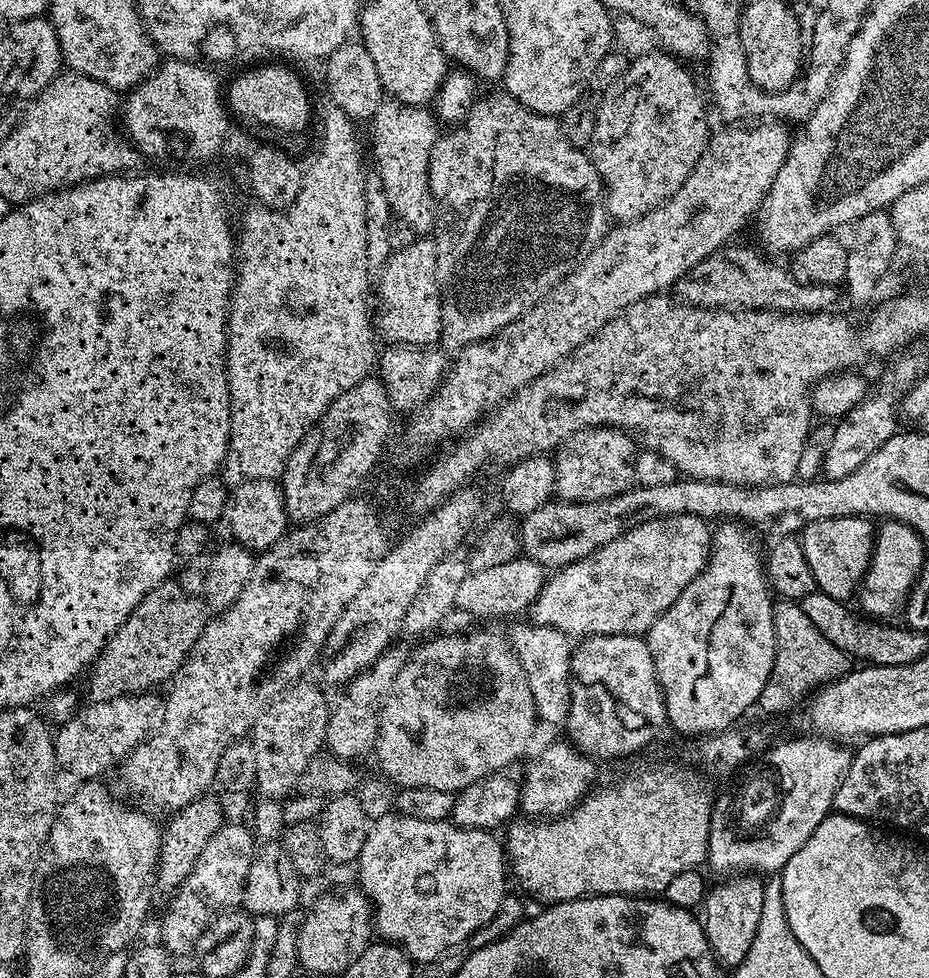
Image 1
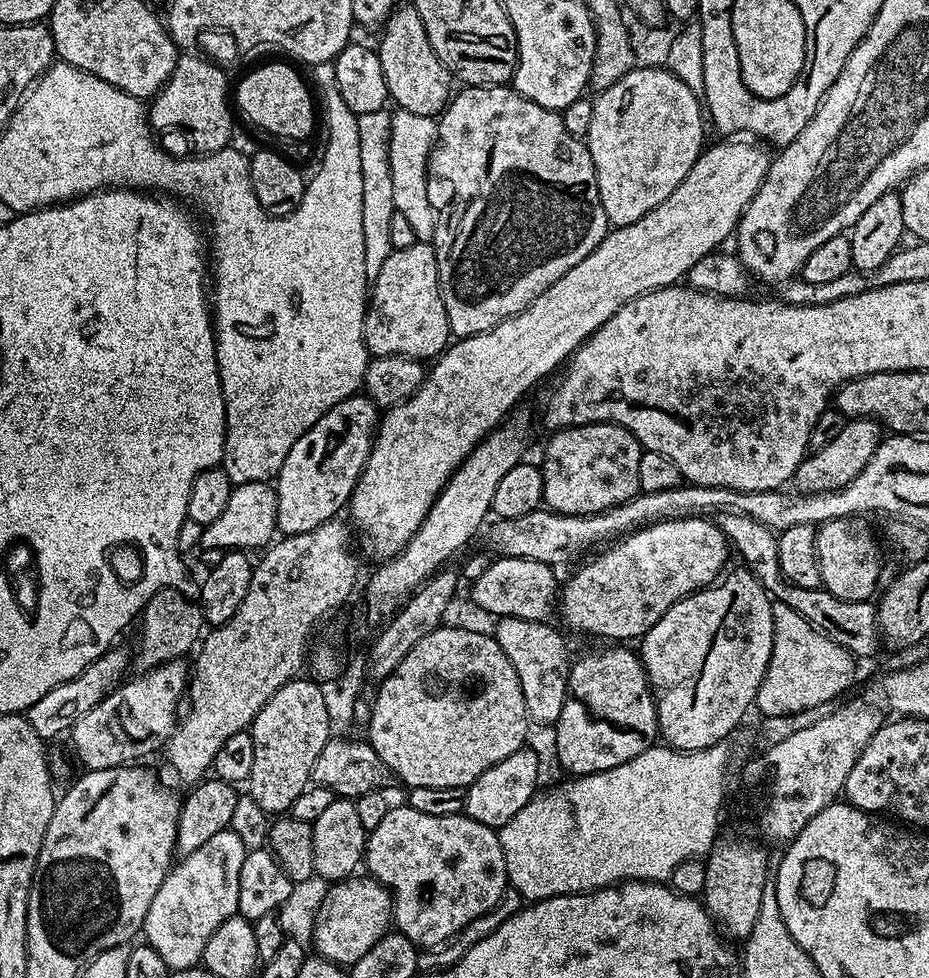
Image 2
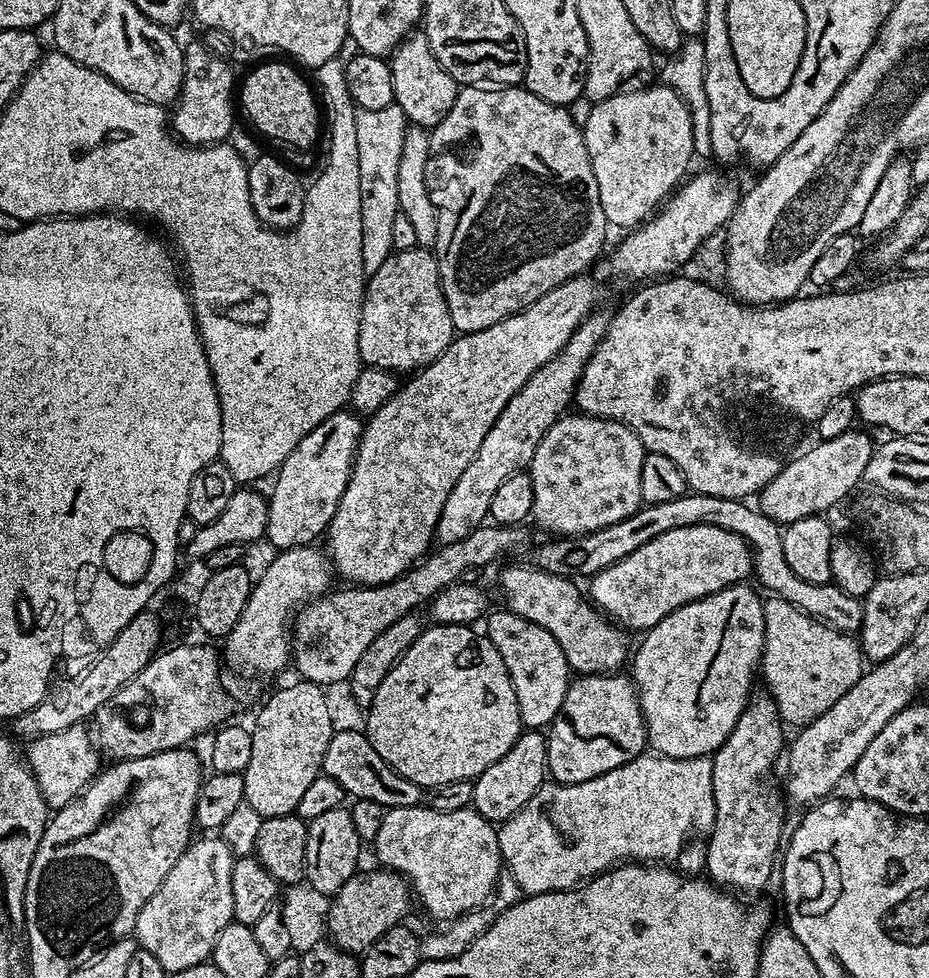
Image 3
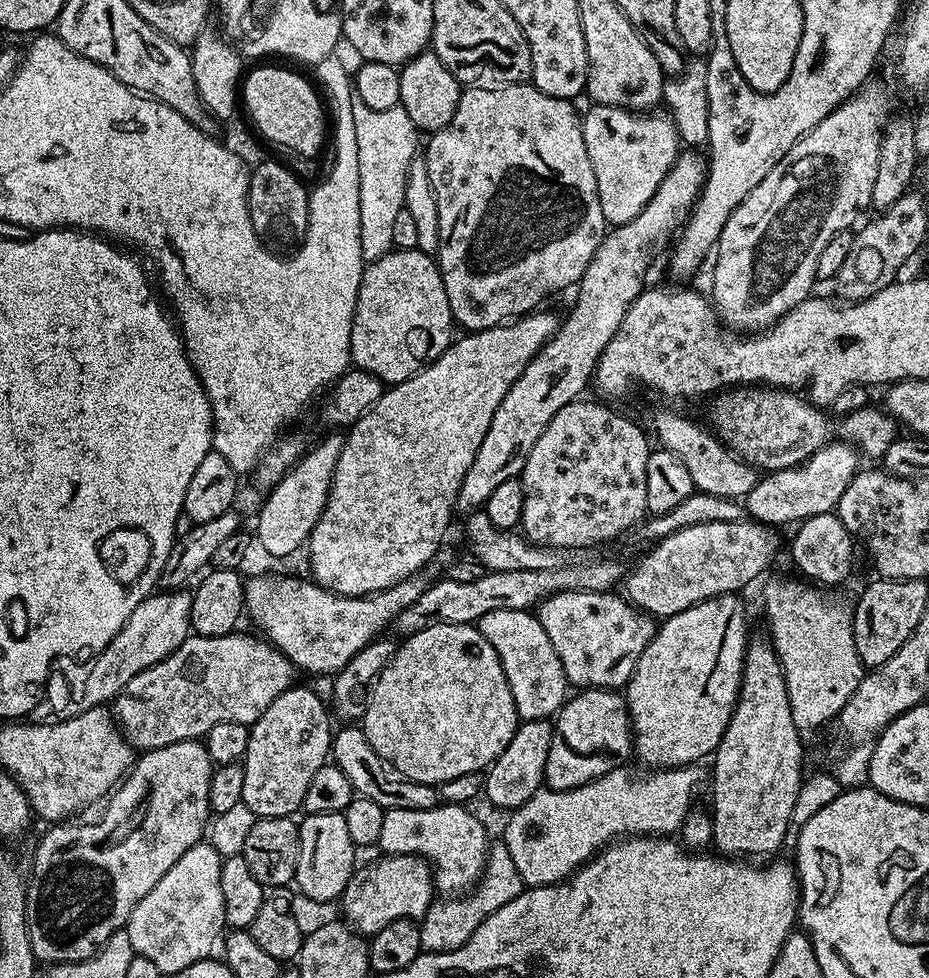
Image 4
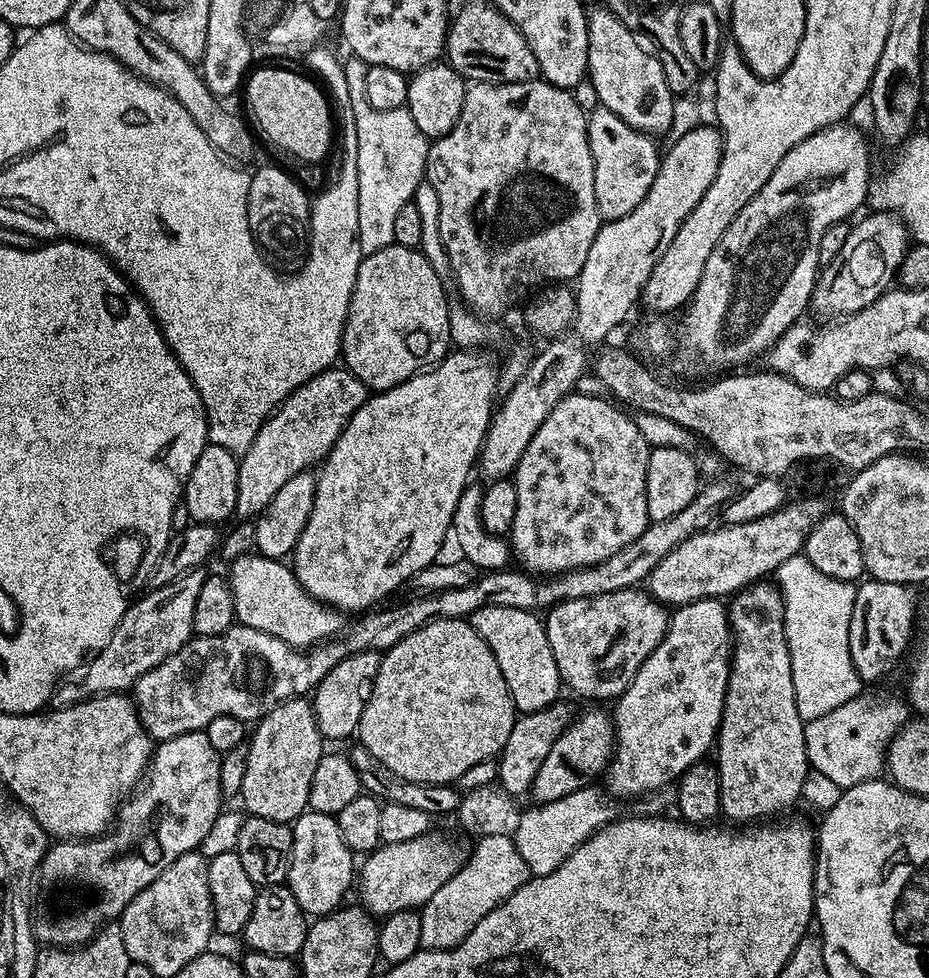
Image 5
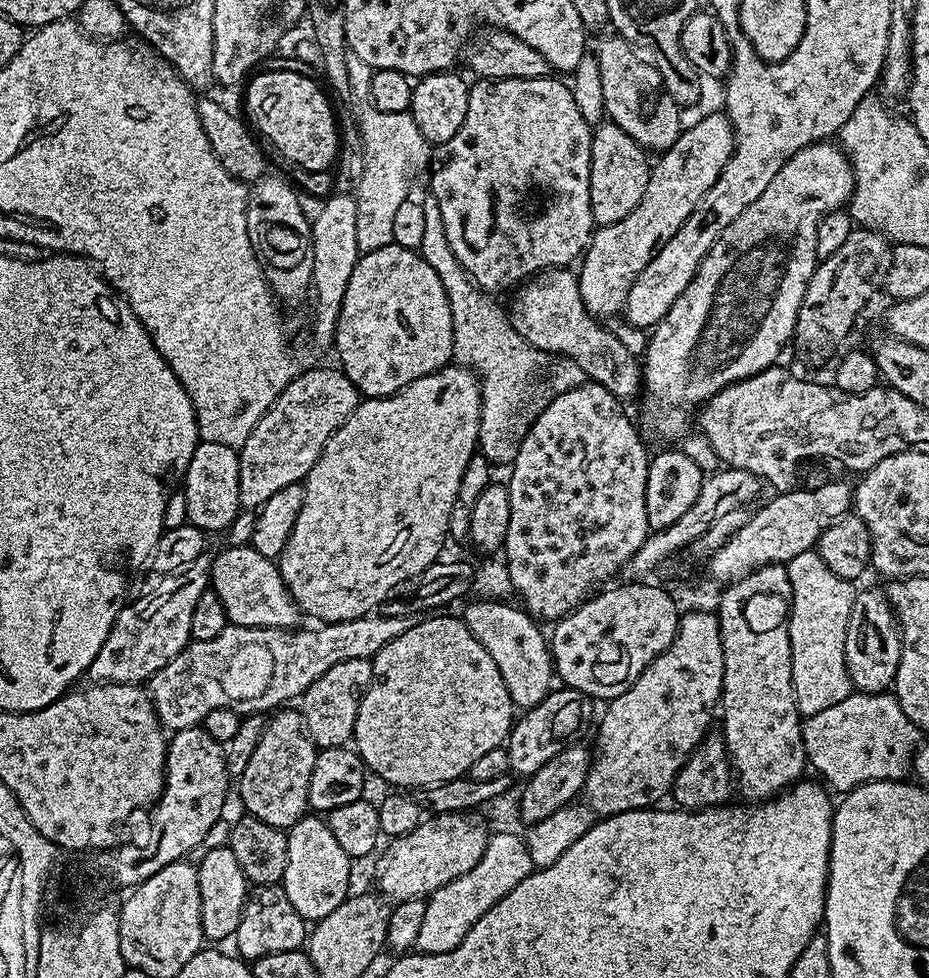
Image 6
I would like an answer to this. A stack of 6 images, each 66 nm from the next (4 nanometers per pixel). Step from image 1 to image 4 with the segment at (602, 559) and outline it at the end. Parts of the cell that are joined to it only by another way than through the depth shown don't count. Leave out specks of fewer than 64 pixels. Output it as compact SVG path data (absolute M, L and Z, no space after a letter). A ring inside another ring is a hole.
M745 518L743 520L731 520L730 522L706 522L705 524L699 524L698 526L690 526L689 528L683 528L678 530L674 534L670 534L664 540L657 540L647 549L648 552L640 561L636 564L636 569L629 571L625 575L622 581L622 592L626 597L629 604L632 604L636 608L641 608L643 612L647 612L649 616L653 618L667 618L678 614L682 610L686 610L690 606L695 604L701 604L703 600L711 600L717 596L726 596L729 594L739 593L741 590L739 588L744 588L747 586L751 580L756 580L764 571L768 568L768 563L776 556L776 544L772 541L772 536L767 527L763 524L756 523L755 520L751 518Z

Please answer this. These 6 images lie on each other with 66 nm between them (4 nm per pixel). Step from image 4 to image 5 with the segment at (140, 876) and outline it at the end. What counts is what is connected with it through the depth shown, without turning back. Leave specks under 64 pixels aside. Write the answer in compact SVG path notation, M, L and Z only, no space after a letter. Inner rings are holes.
M202 730L191 732L190 734L178 734L178 738L159 741L159 743L155 745L152 753L152 762L148 766L146 779L143 781L142 787L135 794L129 795L127 799L121 803L118 809L118 823L111 831L89 840L56 842L49 847L47 854L40 859L38 875L34 880L34 903L30 908L32 933L35 934L37 941L39 941L41 945L54 948L74 948L81 944L87 944L88 941L96 937L97 932L99 932L104 925L113 923L113 921L120 917L126 910L128 903L142 890L146 890L146 886L150 886L150 882L154 882L154 878L158 878L158 874L162 874L162 870L166 870L166 866L170 866L175 860L182 858L182 854L194 852L199 849L203 838L205 838L206 834L210 831L210 826L213 825L214 820L218 818L222 811L222 805L220 805L220 803L225 803L226 800L224 791L222 790L222 782L220 781L221 755L221 752L214 750L214 746L210 746L210 738L206 738L206 734Z

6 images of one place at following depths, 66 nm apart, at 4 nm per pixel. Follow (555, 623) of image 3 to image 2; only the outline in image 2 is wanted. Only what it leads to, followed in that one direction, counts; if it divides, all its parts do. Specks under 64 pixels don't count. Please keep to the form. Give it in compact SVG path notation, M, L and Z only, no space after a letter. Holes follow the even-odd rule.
M502 556L493 559L493 564L472 584L472 600L492 618L513 616L527 620L547 621L554 612L558 600L558 584L552 577L553 565L534 562L526 558Z

